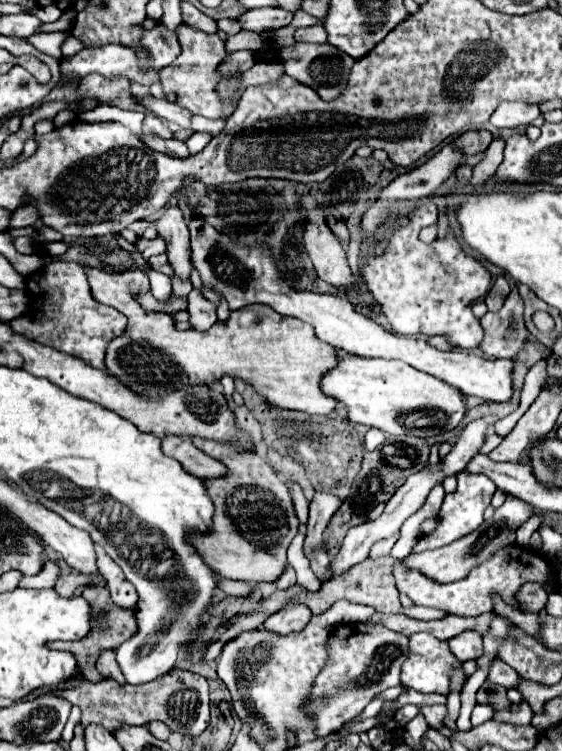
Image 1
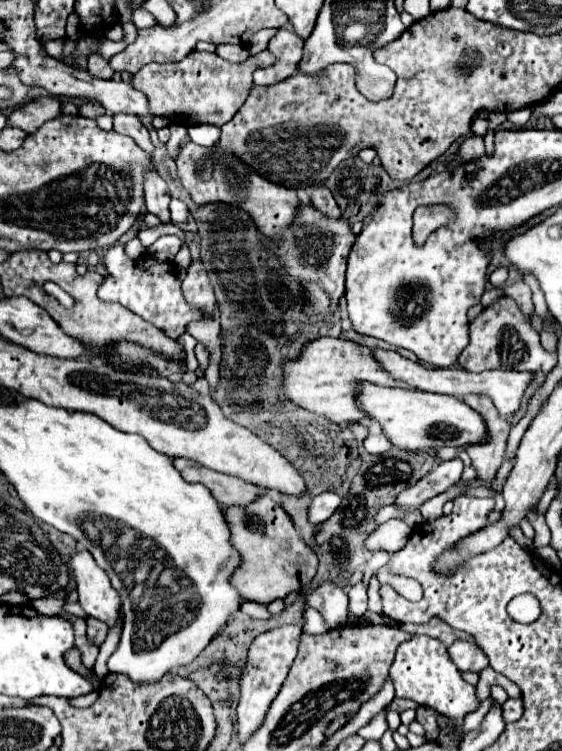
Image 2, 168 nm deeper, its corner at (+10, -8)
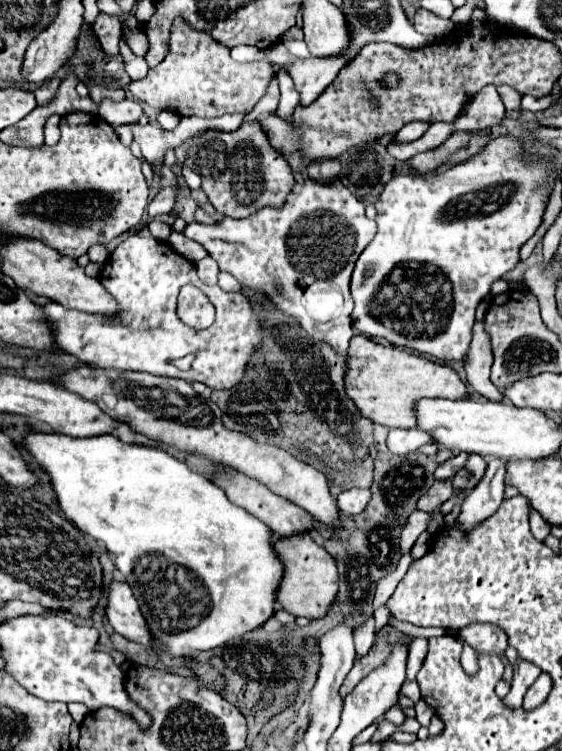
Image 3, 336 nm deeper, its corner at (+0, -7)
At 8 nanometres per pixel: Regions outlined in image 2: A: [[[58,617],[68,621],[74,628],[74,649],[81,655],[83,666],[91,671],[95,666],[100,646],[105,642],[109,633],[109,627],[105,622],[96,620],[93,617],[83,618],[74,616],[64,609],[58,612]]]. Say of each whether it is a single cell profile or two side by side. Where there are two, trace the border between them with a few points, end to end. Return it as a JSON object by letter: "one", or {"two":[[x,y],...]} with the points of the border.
{"A":{"two":[[86,619],[86,634],[99,647]]}}

